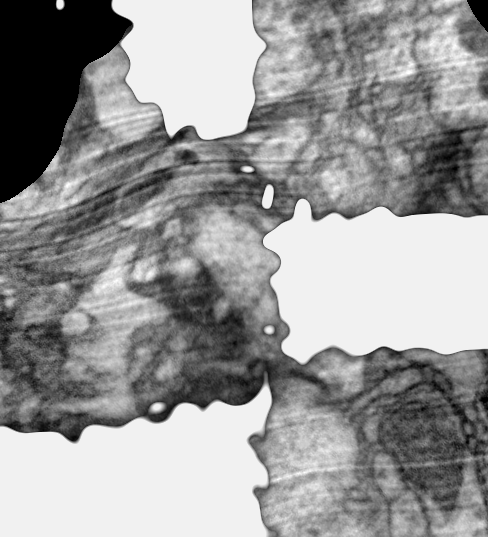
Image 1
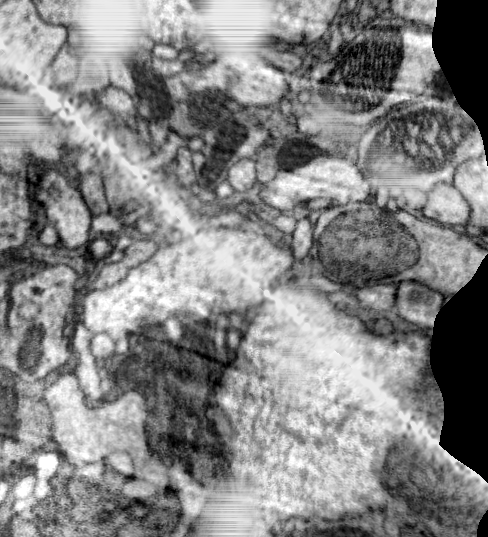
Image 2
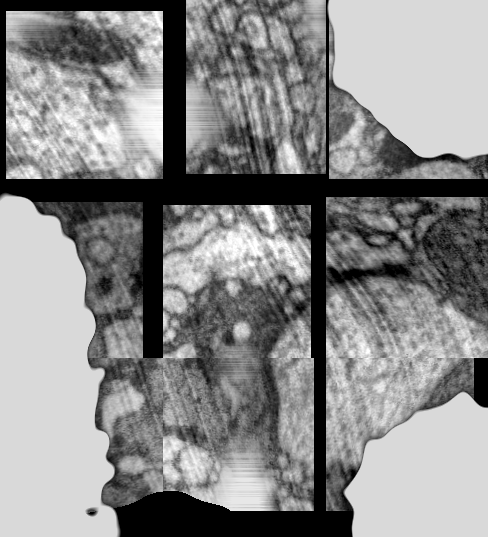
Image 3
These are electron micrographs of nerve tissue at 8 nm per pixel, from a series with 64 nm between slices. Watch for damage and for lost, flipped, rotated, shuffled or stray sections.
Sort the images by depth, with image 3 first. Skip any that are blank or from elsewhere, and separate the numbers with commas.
3, 2, 1

